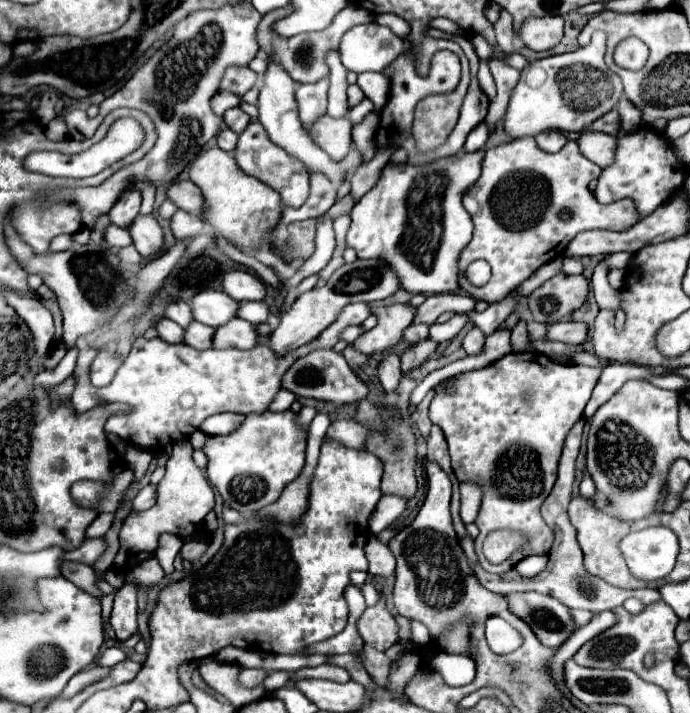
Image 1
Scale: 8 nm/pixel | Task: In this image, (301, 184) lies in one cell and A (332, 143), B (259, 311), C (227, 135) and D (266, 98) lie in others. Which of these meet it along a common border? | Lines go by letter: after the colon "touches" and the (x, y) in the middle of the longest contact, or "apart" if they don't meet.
A: apart
B: apart
C: touches (236, 143)
D: touches (282, 147)

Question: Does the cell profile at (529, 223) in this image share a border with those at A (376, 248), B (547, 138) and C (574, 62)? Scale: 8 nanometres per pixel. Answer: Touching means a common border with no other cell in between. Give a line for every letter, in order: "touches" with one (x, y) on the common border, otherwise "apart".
A: touches (470, 217)
B: touches (547, 151)
C: touches (523, 137)

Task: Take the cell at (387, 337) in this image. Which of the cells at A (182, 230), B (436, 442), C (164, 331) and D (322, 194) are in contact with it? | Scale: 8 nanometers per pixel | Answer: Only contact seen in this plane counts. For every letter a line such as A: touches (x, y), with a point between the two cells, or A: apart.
A: apart
B: apart
C: apart
D: apart

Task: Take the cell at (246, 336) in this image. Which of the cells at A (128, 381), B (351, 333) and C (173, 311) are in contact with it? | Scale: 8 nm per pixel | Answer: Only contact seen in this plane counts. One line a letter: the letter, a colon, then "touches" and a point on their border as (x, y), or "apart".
A: touches (234, 347)
B: apart
C: apart

